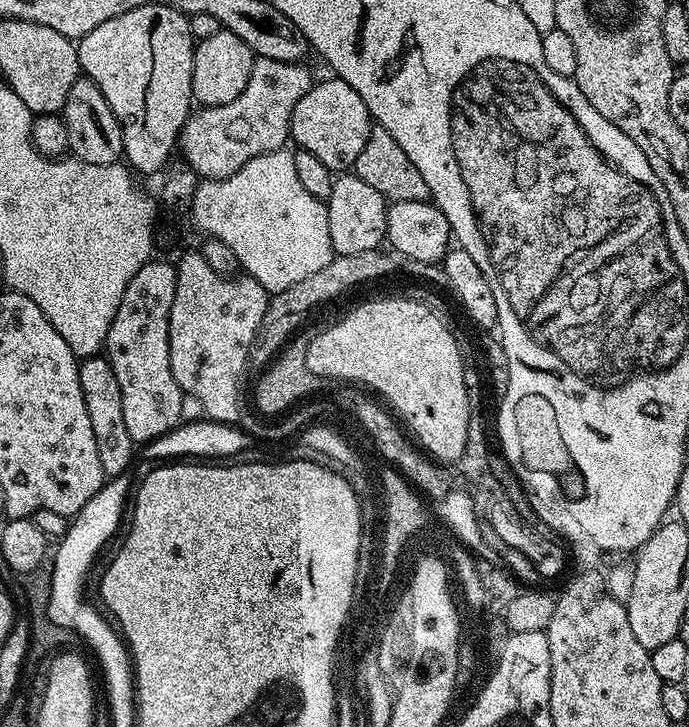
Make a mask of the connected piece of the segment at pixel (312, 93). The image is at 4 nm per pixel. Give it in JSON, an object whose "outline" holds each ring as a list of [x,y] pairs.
{"outline":[[[339,78],[331,79],[313,83],[312,89],[298,98],[290,122],[290,140],[297,149],[314,154],[332,173],[340,174],[355,165],[366,138],[370,138],[374,121],[354,86]]]}

